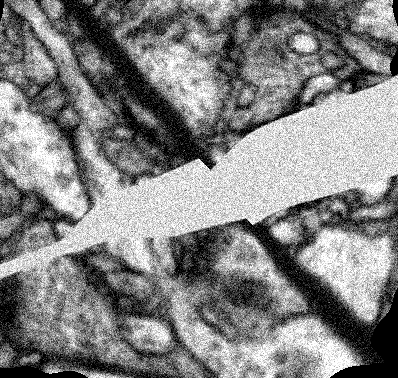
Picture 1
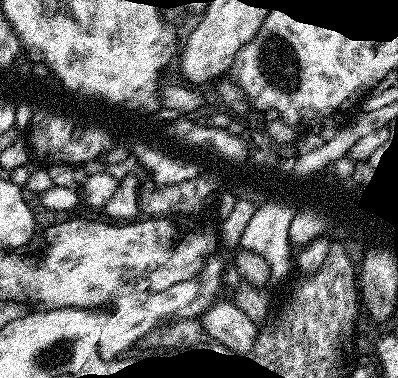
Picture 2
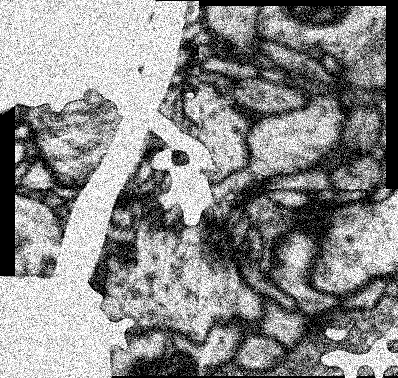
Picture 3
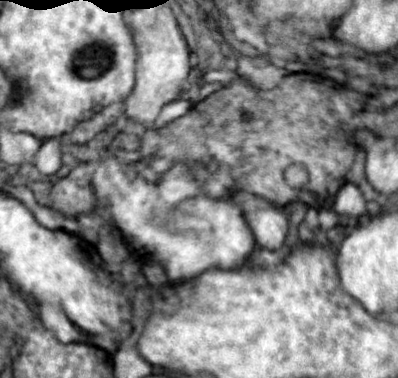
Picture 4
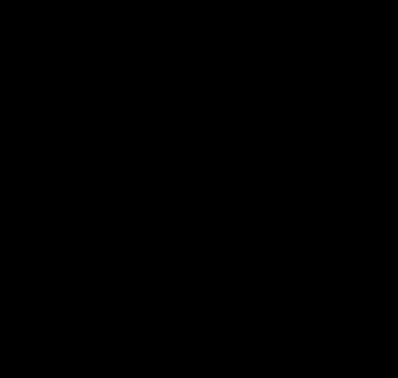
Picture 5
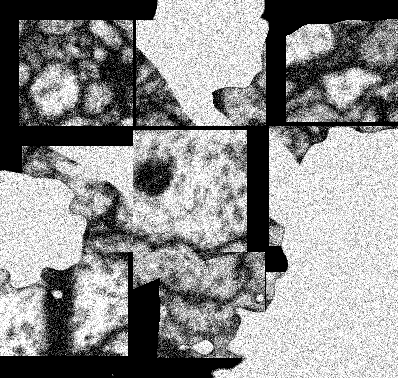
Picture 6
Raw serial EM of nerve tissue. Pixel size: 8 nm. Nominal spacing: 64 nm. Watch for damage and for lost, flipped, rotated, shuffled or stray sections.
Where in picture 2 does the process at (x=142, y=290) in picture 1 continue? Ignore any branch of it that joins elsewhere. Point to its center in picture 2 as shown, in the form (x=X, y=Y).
(x=254, y=271)

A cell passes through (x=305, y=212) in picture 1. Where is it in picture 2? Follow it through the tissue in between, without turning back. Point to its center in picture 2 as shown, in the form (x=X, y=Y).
(x=39, y=183)

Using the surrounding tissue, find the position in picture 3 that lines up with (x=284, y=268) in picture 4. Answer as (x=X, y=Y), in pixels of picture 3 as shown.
(x=158, y=225)

